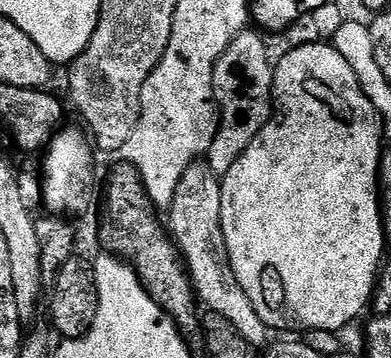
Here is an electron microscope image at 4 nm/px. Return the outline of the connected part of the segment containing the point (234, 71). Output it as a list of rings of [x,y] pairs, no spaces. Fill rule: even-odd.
[[[246,29],[229,45],[227,51],[216,61],[212,72],[212,95],[214,105],[218,109],[218,126],[216,137],[207,154],[207,164],[218,177],[224,176],[234,166],[236,159],[250,146],[252,139],[267,124],[272,117],[272,91],[274,66],[267,60],[265,39],[260,32]]]

